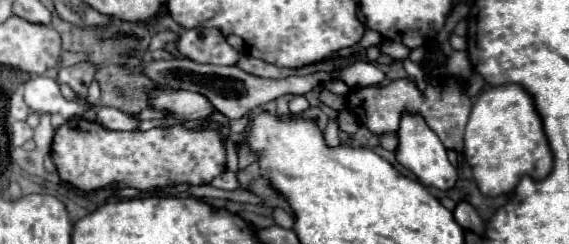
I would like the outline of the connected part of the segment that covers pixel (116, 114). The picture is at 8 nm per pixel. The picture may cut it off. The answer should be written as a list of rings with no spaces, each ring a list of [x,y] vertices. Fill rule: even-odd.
[[[99,108],[97,122],[107,130],[135,130],[139,124],[133,114],[125,114],[115,108]]]

